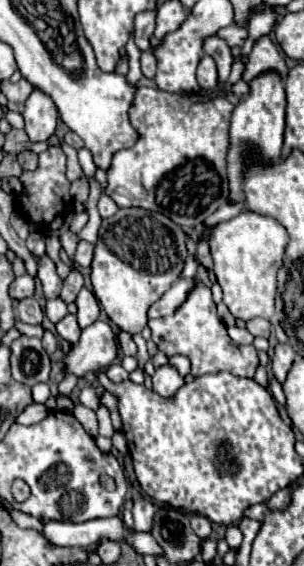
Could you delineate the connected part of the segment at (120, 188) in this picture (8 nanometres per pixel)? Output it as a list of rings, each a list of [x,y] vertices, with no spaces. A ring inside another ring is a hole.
[[[137,87],[135,99],[129,107],[129,119],[139,133],[139,139],[131,149],[123,149],[113,155],[111,165],[107,169],[105,195],[109,195],[119,207],[143,207],[149,211],[159,211],[181,227],[201,225],[223,203],[229,201],[227,153],[229,121],[233,109],[235,105],[223,95],[181,95],[153,87]]]

